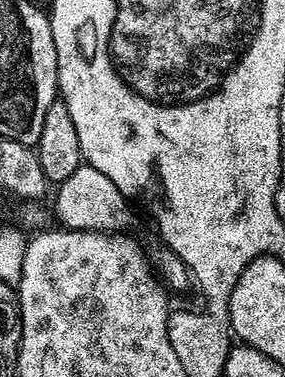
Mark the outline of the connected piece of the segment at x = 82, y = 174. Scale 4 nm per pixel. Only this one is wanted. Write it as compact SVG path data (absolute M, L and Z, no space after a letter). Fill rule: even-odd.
M82 163L76 167L71 175L63 182L57 185L55 193L55 213L53 209L53 217L55 217L60 226L64 229L88 229L89 231L97 231L98 233L109 233L112 235L122 234L131 225L131 209L128 198L123 196L121 190L113 183L113 179L109 179L107 173L97 171L97 167Z

